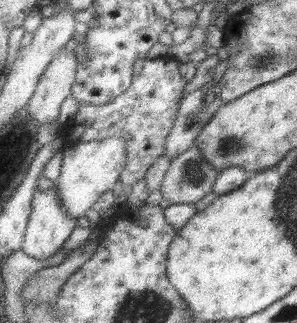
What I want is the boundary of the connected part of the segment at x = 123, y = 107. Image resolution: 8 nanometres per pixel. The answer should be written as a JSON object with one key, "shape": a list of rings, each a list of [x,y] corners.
{"shape":[[[138,58],[133,68],[133,82],[127,92],[123,92],[121,96],[119,94],[115,100],[103,106],[79,104],[76,115],[62,125],[60,139],[64,148],[73,147],[76,143],[121,136],[127,142],[129,164],[121,173],[120,181],[125,187],[137,184],[145,178],[147,171],[160,156],[166,154],[169,133],[173,131],[179,117],[183,86],[187,86],[188,82],[181,70],[181,62],[175,58]]]}

